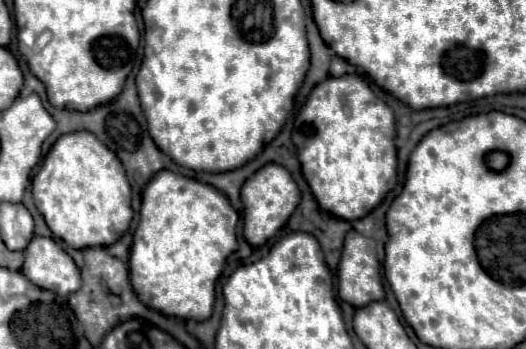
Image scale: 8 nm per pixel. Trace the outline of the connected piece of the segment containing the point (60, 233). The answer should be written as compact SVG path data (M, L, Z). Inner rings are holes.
M70 132L56 140L56 144L46 154L38 174L32 178L32 198L38 212L44 216L48 228L54 236L62 238L70 248L90 248L90 246L110 246L114 244L132 222L130 206L130 184L118 156L108 150L92 132Z

